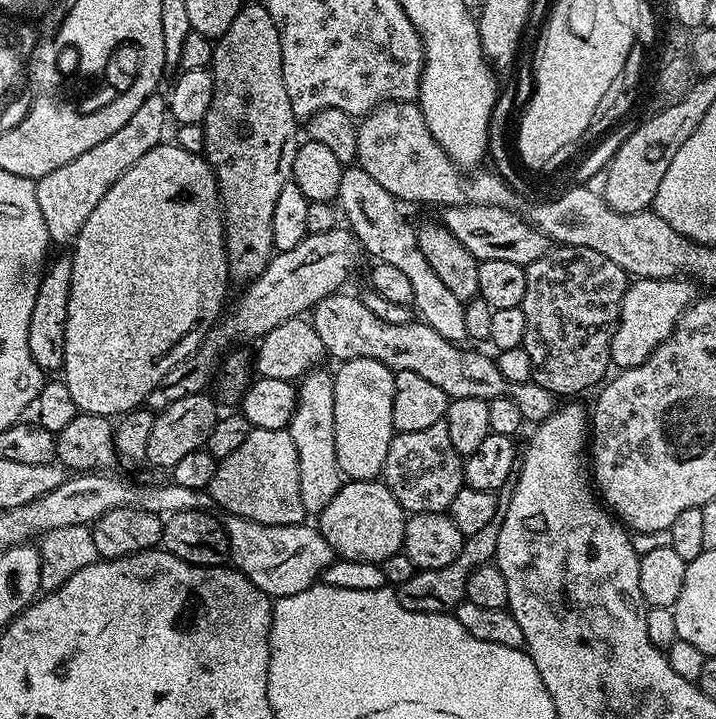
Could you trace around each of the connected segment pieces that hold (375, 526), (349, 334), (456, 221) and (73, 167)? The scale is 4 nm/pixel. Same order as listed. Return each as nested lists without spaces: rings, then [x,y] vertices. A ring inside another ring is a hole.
[[[379,479],[348,480],[338,494],[318,515],[322,538],[330,542],[333,553],[341,560],[365,560],[381,564],[390,554],[398,554],[404,547],[404,522],[406,513]]]
[[[341,290],[322,298],[310,313],[310,323],[318,338],[322,338],[325,353],[333,356],[336,362],[374,358],[374,362],[382,362],[395,373],[410,370],[419,374],[421,378],[434,382],[434,386],[439,386],[453,400],[482,398],[489,401],[507,395],[520,407],[525,422],[539,422],[556,411],[558,400],[550,390],[538,386],[531,379],[525,384],[509,384],[506,378],[502,378],[491,355],[483,356],[480,352],[471,352],[468,346],[452,344],[442,338],[438,330],[430,330],[430,326],[423,322],[382,322],[382,318],[365,306],[359,295],[347,296],[346,293]]]
[[[450,204],[443,209],[442,223],[466,250],[477,260],[503,258],[505,262],[518,262],[527,266],[542,254],[546,254],[550,247],[548,237],[533,228],[527,219],[515,216],[515,211],[489,204]]]
[[[153,94],[142,102],[142,106],[138,106],[137,112],[126,121],[126,126],[110,134],[110,138],[86,150],[86,154],[78,154],[74,162],[66,162],[66,166],[58,166],[58,170],[35,181],[38,210],[42,210],[42,218],[53,245],[71,245],[75,241],[94,206],[102,202],[102,194],[106,194],[106,190],[110,190],[110,186],[114,186],[114,182],[118,182],[118,178],[122,178],[122,174],[126,174],[126,170],[130,170],[130,166],[134,166],[142,154],[162,143],[167,124],[170,124],[168,101],[163,95]]]

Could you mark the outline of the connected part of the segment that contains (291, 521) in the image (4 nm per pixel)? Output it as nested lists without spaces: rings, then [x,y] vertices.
[[[251,427],[241,446],[217,463],[208,491],[213,503],[226,510],[227,515],[244,517],[260,525],[296,525],[303,523],[307,517],[300,500],[298,472],[298,454],[289,429],[266,430]]]

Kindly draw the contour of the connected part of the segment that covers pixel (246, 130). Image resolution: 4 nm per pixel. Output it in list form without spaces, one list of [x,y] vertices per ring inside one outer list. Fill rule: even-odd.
[[[245,3],[240,7],[234,22],[230,22],[226,34],[222,34],[215,41],[210,71],[214,78],[214,98],[210,98],[210,110],[206,114],[203,123],[204,133],[206,134],[206,146],[203,155],[212,168],[212,173],[216,176],[216,185],[220,191],[220,206],[224,213],[224,245],[228,255],[228,275],[233,281],[247,282],[258,278],[258,274],[262,274],[262,270],[266,270],[266,266],[273,258],[274,226],[272,223],[274,222],[274,206],[278,202],[278,194],[282,194],[282,186],[286,186],[291,181],[294,154],[298,147],[298,139],[296,140],[298,117],[290,106],[290,98],[286,98],[286,86],[282,82],[282,42],[278,34],[278,26],[274,26],[274,18],[270,18],[270,14],[260,3]]]

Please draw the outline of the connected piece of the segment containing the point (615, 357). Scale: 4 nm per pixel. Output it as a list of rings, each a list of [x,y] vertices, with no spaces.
[[[688,278],[670,280],[633,279],[620,303],[620,317],[610,342],[612,364],[623,370],[642,366],[650,354],[669,336],[686,309],[698,299],[697,285]]]

